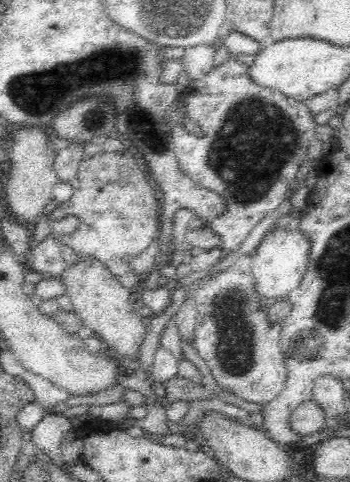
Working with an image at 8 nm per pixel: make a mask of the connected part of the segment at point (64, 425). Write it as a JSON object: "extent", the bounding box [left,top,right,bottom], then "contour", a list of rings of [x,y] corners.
{"extent":[28,411,75,465],"contour":[[[47,411],[28,433],[30,442],[37,451],[43,452],[56,465],[61,464],[61,443],[75,426],[69,418],[62,414],[53,414]]]}

